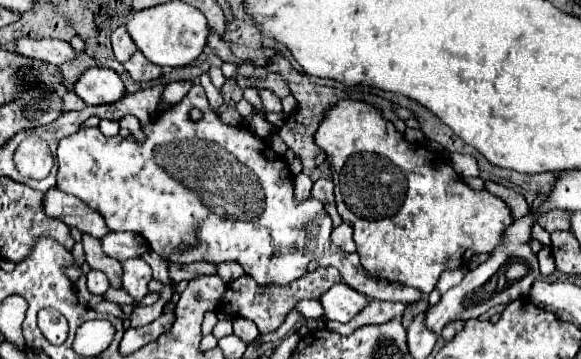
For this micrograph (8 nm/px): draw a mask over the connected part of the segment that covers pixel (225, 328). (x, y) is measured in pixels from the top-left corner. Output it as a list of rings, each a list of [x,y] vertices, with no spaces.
[[[219,320],[213,328],[212,334],[219,340],[233,333],[232,320]]]

